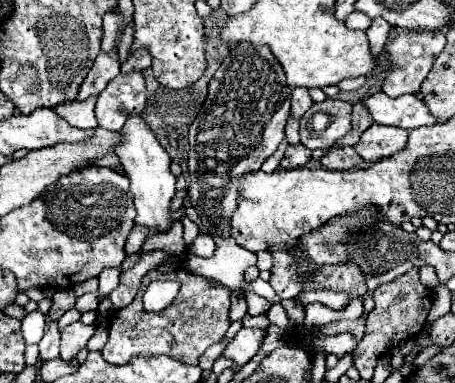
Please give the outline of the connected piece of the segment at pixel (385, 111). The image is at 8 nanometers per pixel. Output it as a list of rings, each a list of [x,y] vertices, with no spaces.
[[[380,91],[362,99],[362,105],[368,109],[374,123],[378,125],[416,129],[422,125],[436,123],[436,117],[428,113],[428,107],[416,95],[402,95],[394,99],[388,97],[384,91]]]

